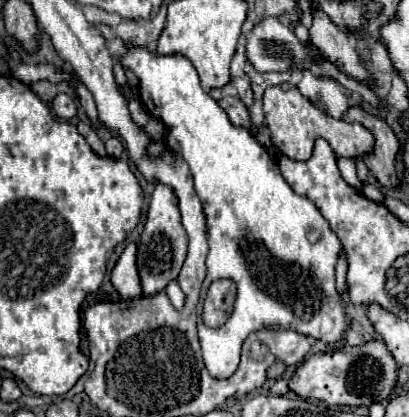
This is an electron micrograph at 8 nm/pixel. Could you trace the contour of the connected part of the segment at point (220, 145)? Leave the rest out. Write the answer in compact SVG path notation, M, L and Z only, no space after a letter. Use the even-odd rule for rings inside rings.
M126 44L126 52L120 56L124 68L130 68L140 80L140 100L150 116L156 116L166 126L166 146L180 154L192 172L196 192L200 196L206 222L208 222L208 260L206 260L206 280L200 290L198 302L198 330L204 364L210 376L226 380L238 368L240 348L246 336L260 328L282 328L294 330L298 334L312 336L322 342L336 342L348 330L348 318L344 316L342 298L334 288L334 266L342 250L338 236L330 230L328 222L320 210L304 196L296 194L284 180L276 160L270 158L268 150L256 140L250 128L240 128L228 120L228 114L220 104L202 90L196 68L186 56L180 54L156 54L144 46ZM310 230L320 230L316 242L308 240ZM228 278L236 284L236 302L234 312L228 322L214 330L202 322L202 304L208 292L208 286L214 280Z

